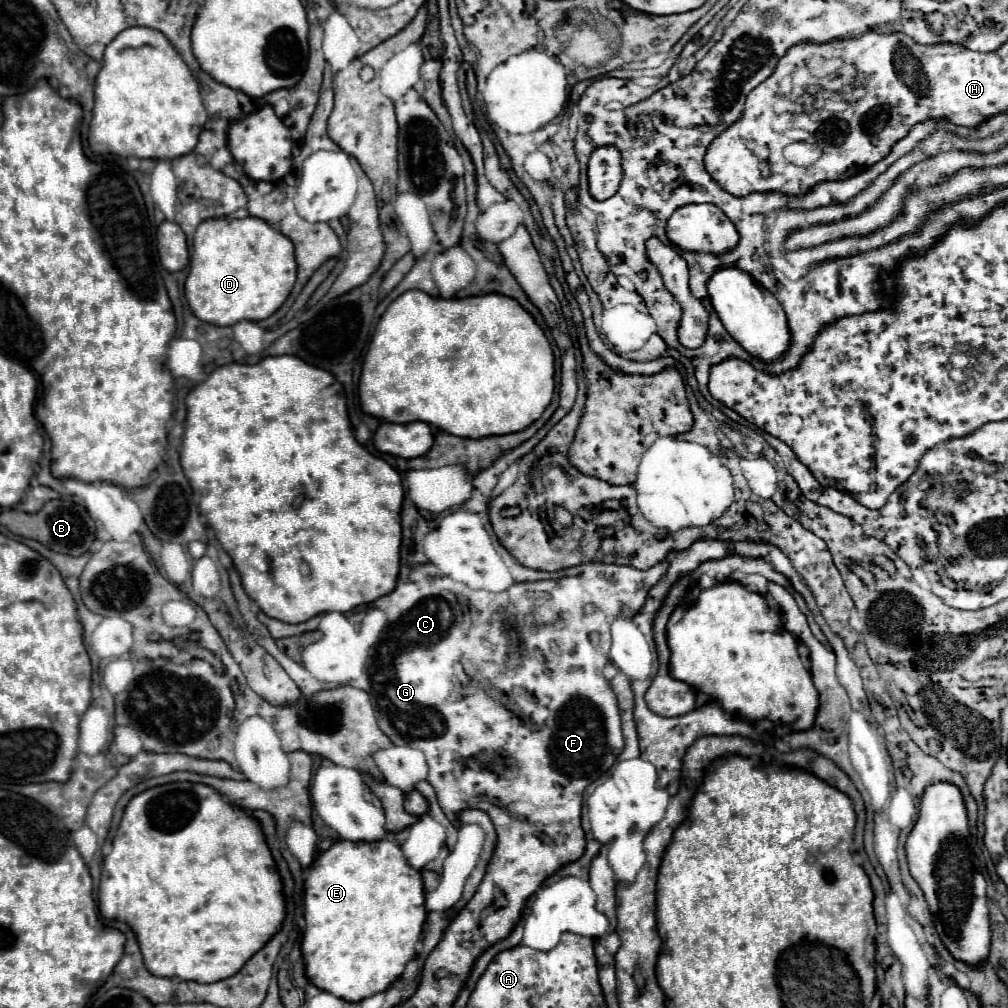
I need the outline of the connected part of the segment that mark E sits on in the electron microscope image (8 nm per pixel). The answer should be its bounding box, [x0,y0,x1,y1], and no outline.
[304,840,426,1002]

